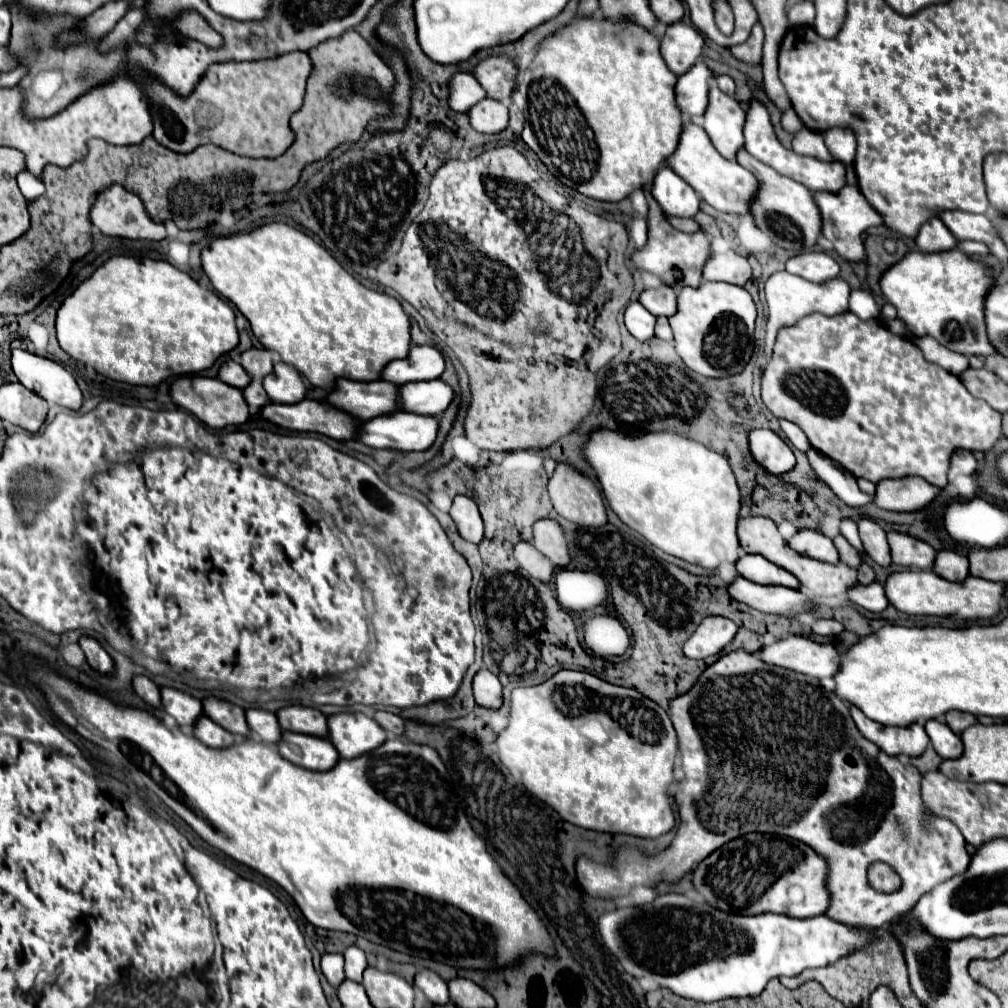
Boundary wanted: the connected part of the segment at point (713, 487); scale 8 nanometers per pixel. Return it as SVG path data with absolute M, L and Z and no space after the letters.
M600 430L590 436L588 444L584 446L584 456L596 470L602 492L618 518L662 552L710 570L718 568L722 560L736 562L744 554L736 534L742 510L742 494L730 462L722 454L672 432L624 436L612 430Z

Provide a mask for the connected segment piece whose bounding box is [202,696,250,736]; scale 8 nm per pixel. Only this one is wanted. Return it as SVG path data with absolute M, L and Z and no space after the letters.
M208 696L204 698L204 714L208 718L212 718L216 724L220 724L222 728L226 728L232 734L242 734L248 736L248 724L244 718L244 710L224 698L216 698L216 696Z

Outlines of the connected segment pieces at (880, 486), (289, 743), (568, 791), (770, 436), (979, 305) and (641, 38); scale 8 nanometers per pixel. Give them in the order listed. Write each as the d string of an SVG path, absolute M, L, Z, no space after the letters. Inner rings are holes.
M904 476L898 480L882 480L876 484L874 504L890 512L916 512L928 506L940 488L926 484L920 476Z
M282 732L282 740L276 744L276 750L292 764L312 770L330 770L338 762L336 748L330 740L320 736Z
M560 670L534 688L514 688L510 702L510 724L494 742L498 756L506 768L520 772L522 784L532 796L550 804L566 822L612 834L634 834L642 838L658 838L674 826L674 812L668 786L674 782L672 766L676 762L676 732L668 714L650 698L632 688L614 686L590 672ZM588 724L596 724L608 740L596 742L586 732Z
M770 428L750 432L750 450L756 462L762 464L770 474L784 474L796 464L790 446Z
M958 248L932 254L912 250L900 262L892 264L880 278L884 298L896 306L898 318L906 324L912 336L932 336L948 350L982 358L994 352L984 326L984 296L992 284L992 272L970 260Z
M578 16L572 24L564 26L562 30L550 34L548 38L544 38L542 48L538 50L538 54L532 58L528 70L524 72L524 80L518 80L518 90L524 90L526 100L528 100L528 122L538 138L538 144L542 146L544 154L542 154L542 162L546 164L546 168L566 186L596 198L596 200L608 200L608 202L618 202L622 198L626 198L632 190L636 188L644 188L646 184L652 184L652 176L654 170L658 168L660 162L666 160L666 156L670 156L678 144L678 136L682 132L682 112L678 110L678 106L674 106L674 84L676 84L676 76L666 68L662 56L660 56L660 38L650 32L648 28L636 24L634 20L620 20L620 22L610 22L606 18L596 18L596 16Z

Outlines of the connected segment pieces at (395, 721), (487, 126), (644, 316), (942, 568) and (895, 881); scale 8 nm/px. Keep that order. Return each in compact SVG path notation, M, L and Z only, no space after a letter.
M376 710L376 712L374 712L374 720L376 720L384 730L390 730L390 732L394 732L394 734L398 734L398 736L402 736L402 732L404 732L404 722L402 722L402 718L396 716L396 714L392 714L392 712Z
M484 98L478 104L474 104L470 108L468 116L470 116L470 124L478 132L486 132L486 134L494 134L494 132L504 130L510 120L508 106L498 100L490 100L490 98Z
M632 302L632 304L626 308L624 320L626 320L628 332L630 332L636 340L650 340L650 338L654 336L656 318L654 318L640 302Z
M940 550L936 554L932 572L950 582L962 582L968 576L968 558L952 550Z
M872 864L868 868L868 880L870 884L874 884L874 888L884 890L884 892L894 892L902 884L900 877L896 876L892 868L886 864Z

